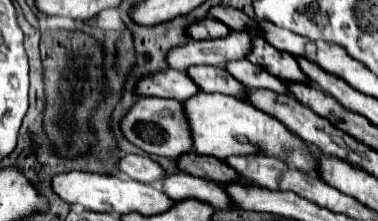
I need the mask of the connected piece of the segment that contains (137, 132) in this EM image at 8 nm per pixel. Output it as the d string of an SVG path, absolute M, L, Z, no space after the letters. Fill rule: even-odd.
M159 97L139 99L129 109L129 113L121 119L121 133L131 145L143 149L149 155L161 155L161 157L177 159L179 155L193 151L181 105L173 99L159 99Z

